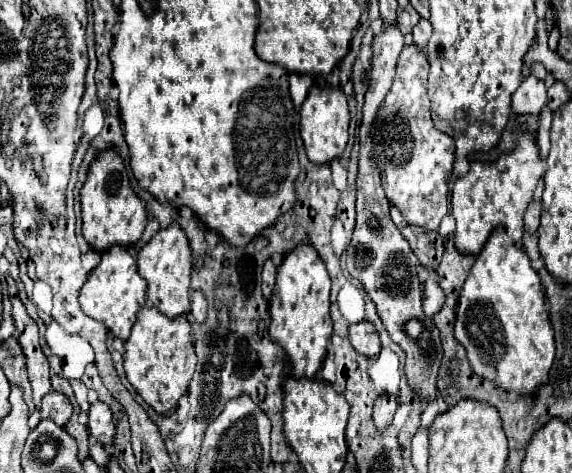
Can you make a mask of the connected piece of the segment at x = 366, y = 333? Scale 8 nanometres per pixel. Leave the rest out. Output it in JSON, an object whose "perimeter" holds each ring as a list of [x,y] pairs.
{"perimeter":[[[361,321],[349,327],[349,339],[355,351],[363,353],[365,357],[375,357],[381,351],[381,343],[379,343],[379,333],[375,329],[375,325],[371,325],[369,321]]]}

